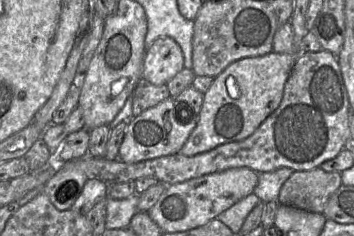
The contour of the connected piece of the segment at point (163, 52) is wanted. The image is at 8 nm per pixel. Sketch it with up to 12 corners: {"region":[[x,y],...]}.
{"region":[[159,37],[146,50],[142,78],[166,85],[184,68],[178,43]]}

